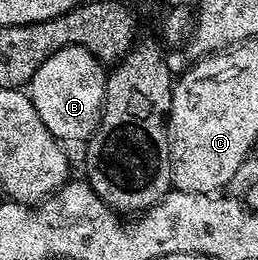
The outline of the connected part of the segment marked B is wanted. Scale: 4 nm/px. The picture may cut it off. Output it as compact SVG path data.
M65 46L60 48L60 52L48 56L40 68L36 68L28 83L30 102L54 138L66 144L82 144L94 135L102 118L107 77L107 67L87 46Z

